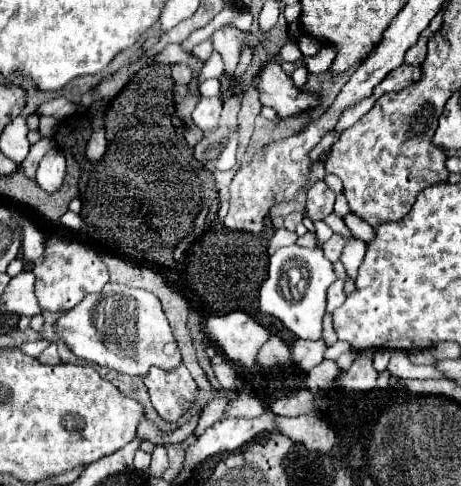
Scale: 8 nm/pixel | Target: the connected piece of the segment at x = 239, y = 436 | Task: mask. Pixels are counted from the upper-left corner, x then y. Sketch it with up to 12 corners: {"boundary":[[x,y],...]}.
{"boundary":[[275,414],[223,418],[187,450],[185,470],[233,452],[259,432],[279,434]]}

